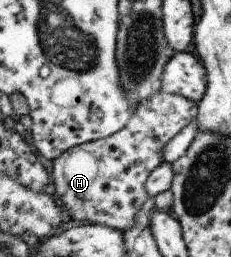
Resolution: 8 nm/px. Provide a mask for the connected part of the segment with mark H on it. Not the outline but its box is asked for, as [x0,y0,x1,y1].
[50,92,197,232]

